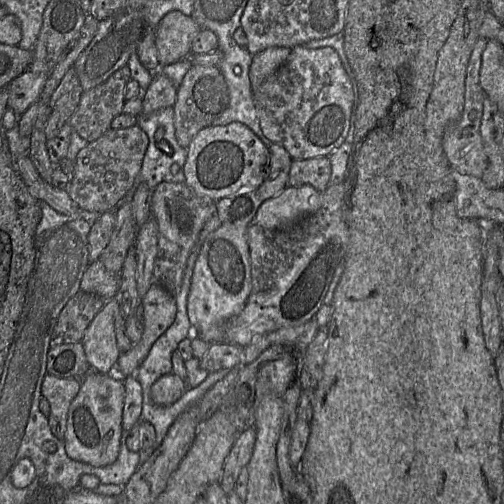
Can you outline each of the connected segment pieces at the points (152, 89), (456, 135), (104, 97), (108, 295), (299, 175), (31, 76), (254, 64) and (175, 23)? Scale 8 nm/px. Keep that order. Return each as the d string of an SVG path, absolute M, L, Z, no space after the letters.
M154 73L146 91L140 91L143 100L142 114L149 115L166 107L173 107L176 101L177 87L165 75Z
M479 38L473 47L466 70L463 112L457 121L446 128L442 140L443 150L451 169L478 178L482 177L488 166L488 158L480 134L483 106L487 97L480 85L481 59L486 44L487 39Z
M120 68L104 83L82 93L69 120L82 138L92 142L111 128L112 120L123 112L126 84Z
M100 260L90 262L85 270L80 290L95 294L104 301L117 297L120 287L120 274L111 274Z
M327 156L304 160L292 160L288 186L311 185L323 192L330 185L331 164Z
M27 70L9 82L6 86L8 93L7 107L12 109L18 116L22 115L39 99L47 77L48 74Z
M269 47L253 55L249 69L252 92L286 62L290 53L288 47Z
M180 11L164 15L156 29L156 47L160 67L178 62L191 54L191 45L202 30L191 16Z

